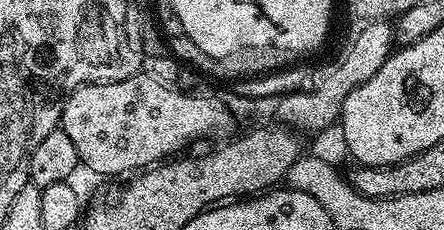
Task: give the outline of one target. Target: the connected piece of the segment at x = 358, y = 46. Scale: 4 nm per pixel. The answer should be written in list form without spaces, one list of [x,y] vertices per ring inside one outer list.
[[[388,20],[365,21],[361,26],[364,27],[325,66],[311,71],[310,85],[307,88],[297,90],[295,94],[283,95],[275,103],[276,114],[280,117],[277,119],[283,125],[305,135],[316,134],[327,126],[335,127],[346,104],[346,96],[350,96],[354,88],[366,84],[366,80],[370,80],[370,76],[374,76],[374,72],[378,72],[378,68],[386,64],[389,54],[394,50],[393,23]]]

